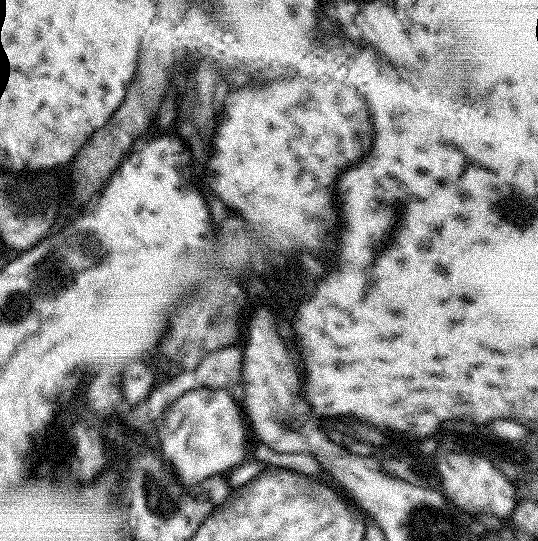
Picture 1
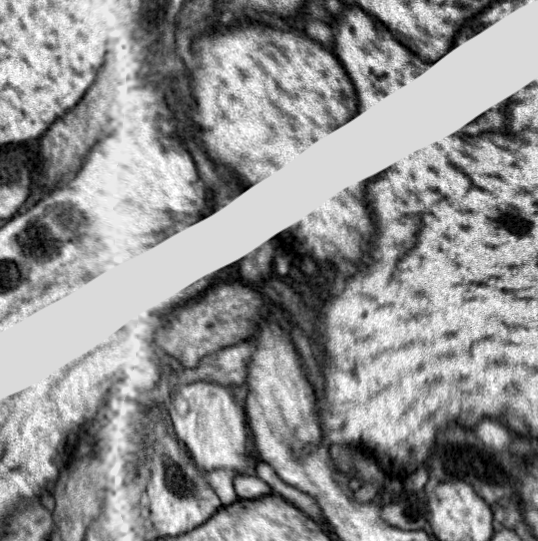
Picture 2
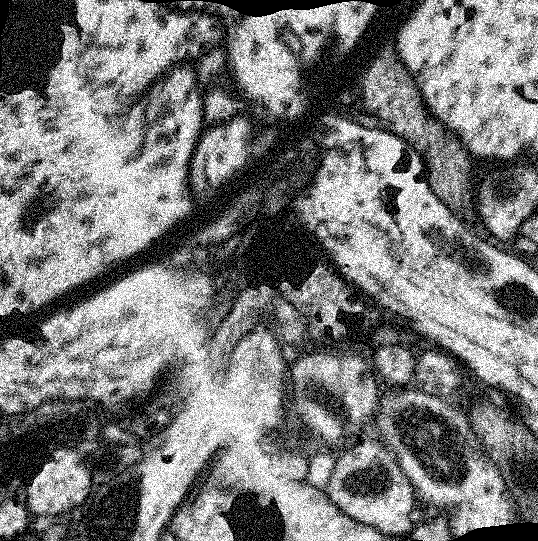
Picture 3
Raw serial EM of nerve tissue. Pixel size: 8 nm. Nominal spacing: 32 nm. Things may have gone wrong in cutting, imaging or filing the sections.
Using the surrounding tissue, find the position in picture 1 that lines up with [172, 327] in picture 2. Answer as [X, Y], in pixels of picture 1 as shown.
[174, 327]

